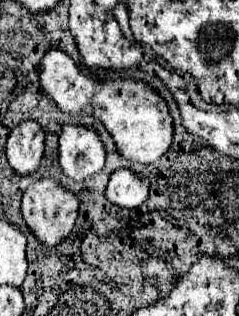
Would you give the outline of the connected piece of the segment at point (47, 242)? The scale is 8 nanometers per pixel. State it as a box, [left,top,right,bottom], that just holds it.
[21,180,79,248]

